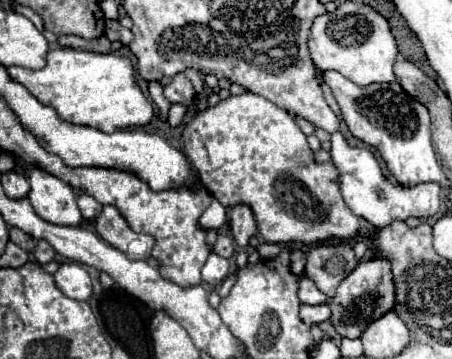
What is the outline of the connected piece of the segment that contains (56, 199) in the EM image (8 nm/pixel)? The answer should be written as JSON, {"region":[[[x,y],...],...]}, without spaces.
{"region":[[[33,167],[27,179],[31,183],[27,199],[41,219],[57,225],[81,223],[81,213],[77,209],[77,199],[71,185],[39,167]]]}

